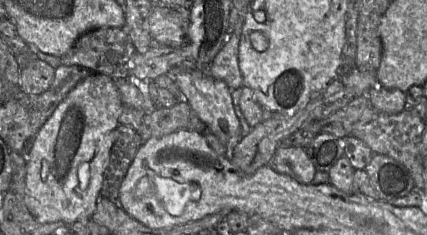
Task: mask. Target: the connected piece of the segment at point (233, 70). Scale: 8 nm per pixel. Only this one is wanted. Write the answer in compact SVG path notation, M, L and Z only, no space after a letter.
M240 18L230 39L208 67L208 74L215 79L224 81L233 91L243 86L243 76L239 68L238 49L243 18Z

